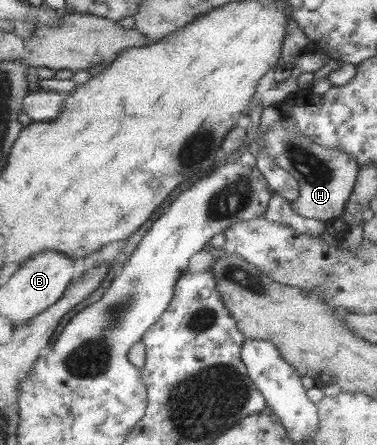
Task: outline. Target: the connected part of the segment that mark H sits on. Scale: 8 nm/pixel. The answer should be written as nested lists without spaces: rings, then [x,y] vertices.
[[[280,122],[271,125],[271,129],[265,129],[263,140],[267,152],[275,158],[275,162],[299,181],[299,198],[293,201],[295,212],[320,221],[343,215],[361,172],[357,158],[347,151],[315,143],[309,137],[301,135],[295,127],[285,127]]]

